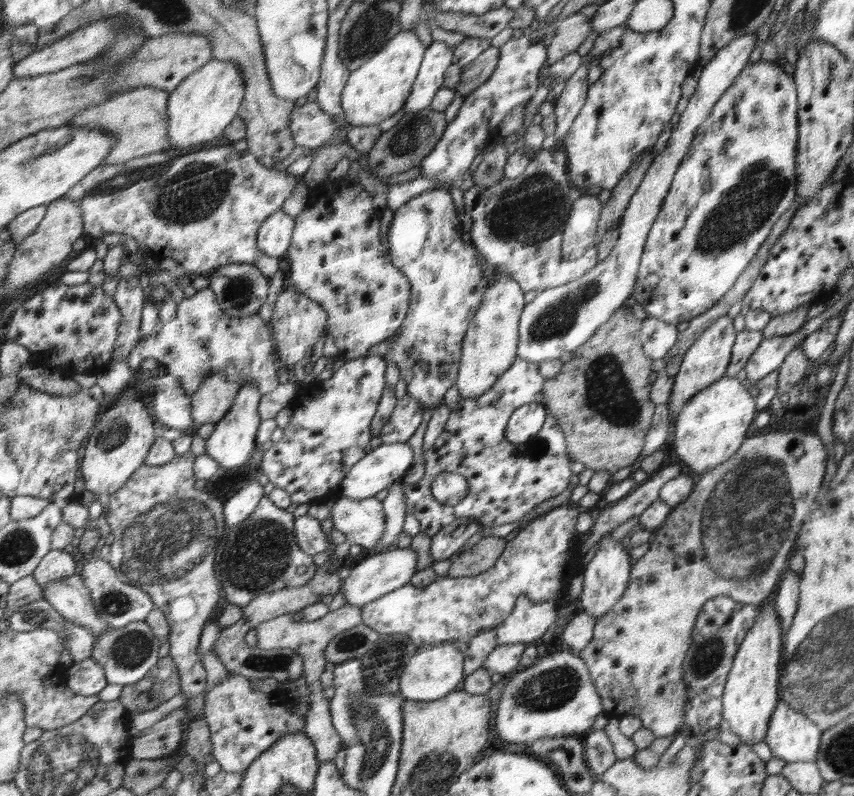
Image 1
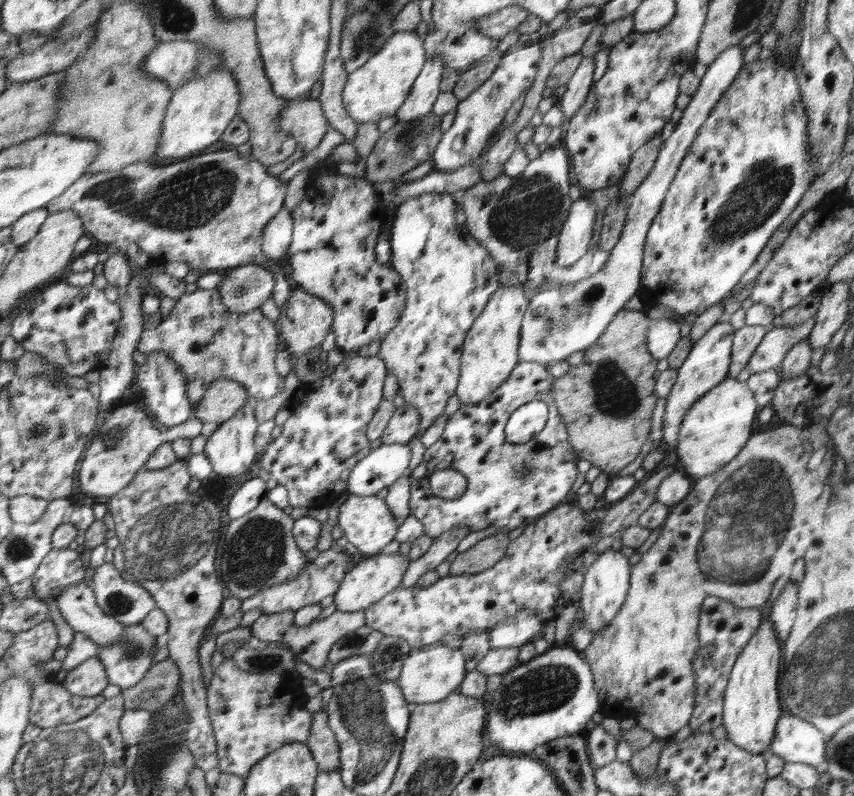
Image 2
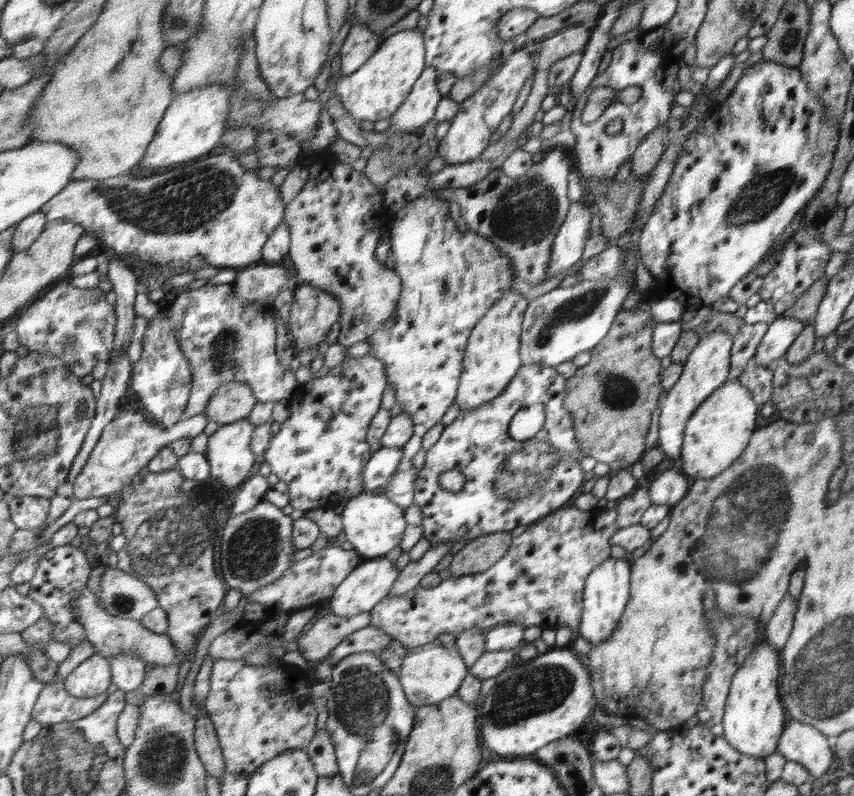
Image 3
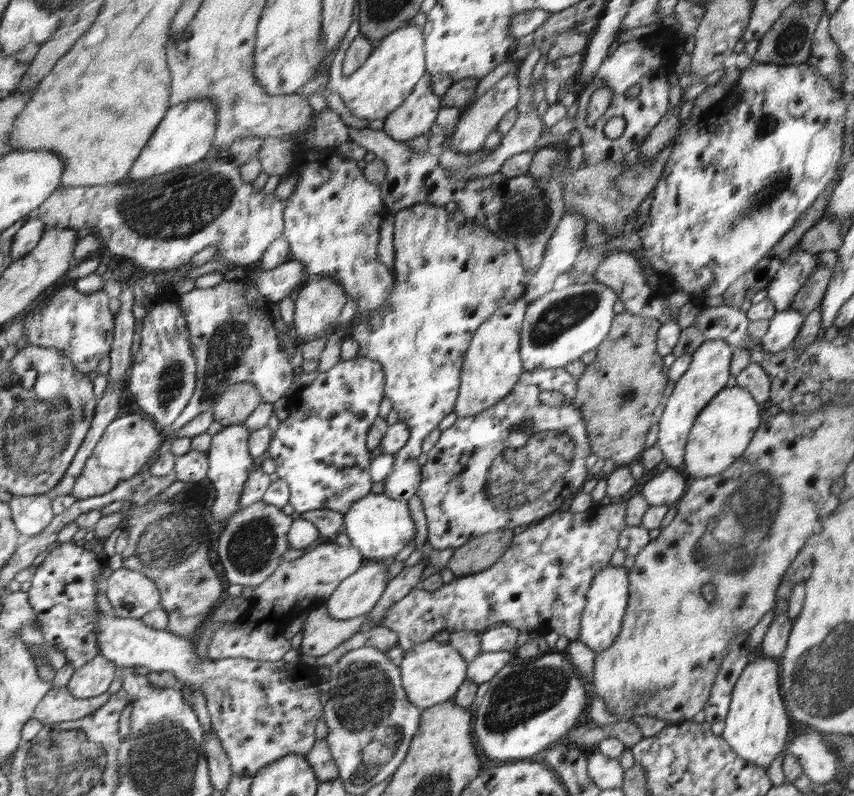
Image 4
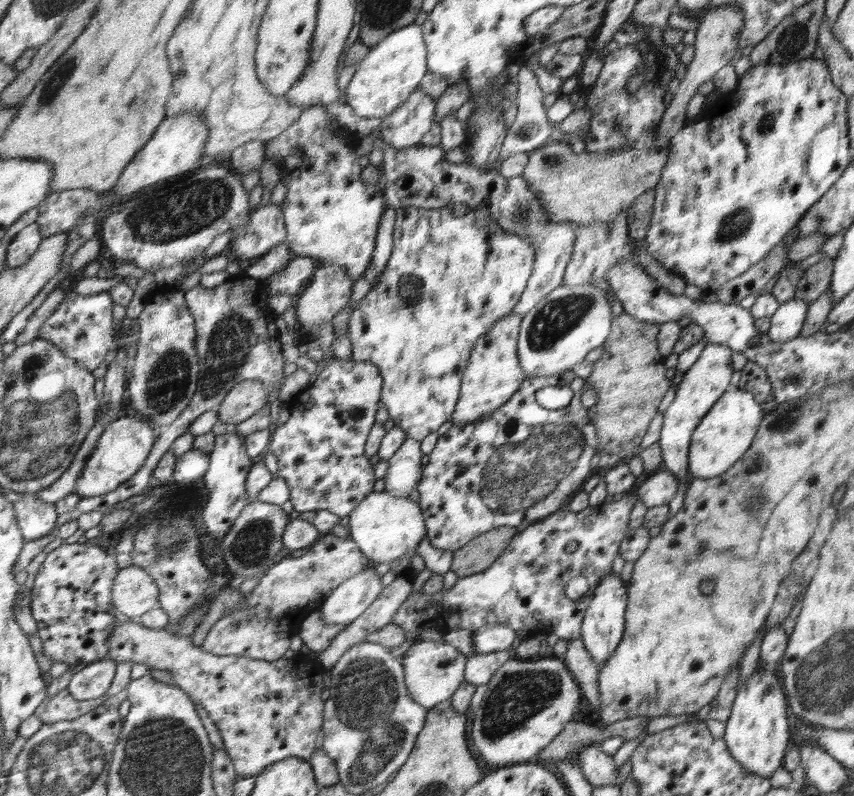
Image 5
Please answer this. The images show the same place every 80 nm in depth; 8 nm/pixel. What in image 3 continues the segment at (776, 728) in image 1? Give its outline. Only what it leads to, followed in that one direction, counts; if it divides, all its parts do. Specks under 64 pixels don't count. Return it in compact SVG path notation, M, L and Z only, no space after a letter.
M794 718L784 728L776 752L784 755L786 760L800 763L809 770L812 778L822 776L828 770L832 756L835 756L824 732Z

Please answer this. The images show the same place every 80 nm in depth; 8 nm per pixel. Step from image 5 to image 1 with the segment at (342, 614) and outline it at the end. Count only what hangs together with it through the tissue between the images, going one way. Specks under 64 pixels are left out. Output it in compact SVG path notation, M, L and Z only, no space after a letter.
M409 548L387 550L384 553L364 554L358 559L358 564L350 576L343 582L343 597L346 606L370 605L393 590L410 583L411 577L417 572L417 554Z

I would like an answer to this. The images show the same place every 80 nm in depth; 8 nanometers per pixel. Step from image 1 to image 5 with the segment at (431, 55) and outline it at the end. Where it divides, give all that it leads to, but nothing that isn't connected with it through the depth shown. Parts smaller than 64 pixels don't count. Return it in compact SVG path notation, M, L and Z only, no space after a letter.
M416 90L393 114L382 118L380 140L395 149L420 144L435 119L436 99Z

